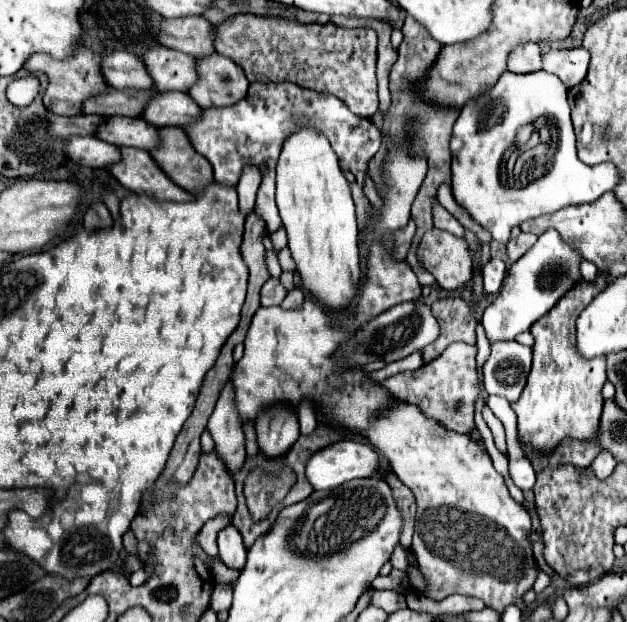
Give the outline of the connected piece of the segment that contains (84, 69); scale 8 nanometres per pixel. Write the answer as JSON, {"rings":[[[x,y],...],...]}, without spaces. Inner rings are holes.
{"rings":[[[77,46],[73,50],[73,54],[65,60],[55,60],[53,56],[47,56],[47,54],[35,54],[25,62],[23,68],[27,72],[43,72],[49,78],[49,86],[43,94],[43,104],[49,112],[63,114],[63,116],[73,116],[73,114],[81,112],[83,100],[87,100],[89,96],[95,96],[97,92],[101,92],[107,86],[105,80],[101,78],[99,62],[101,62],[99,54],[87,50],[85,46]]]}

